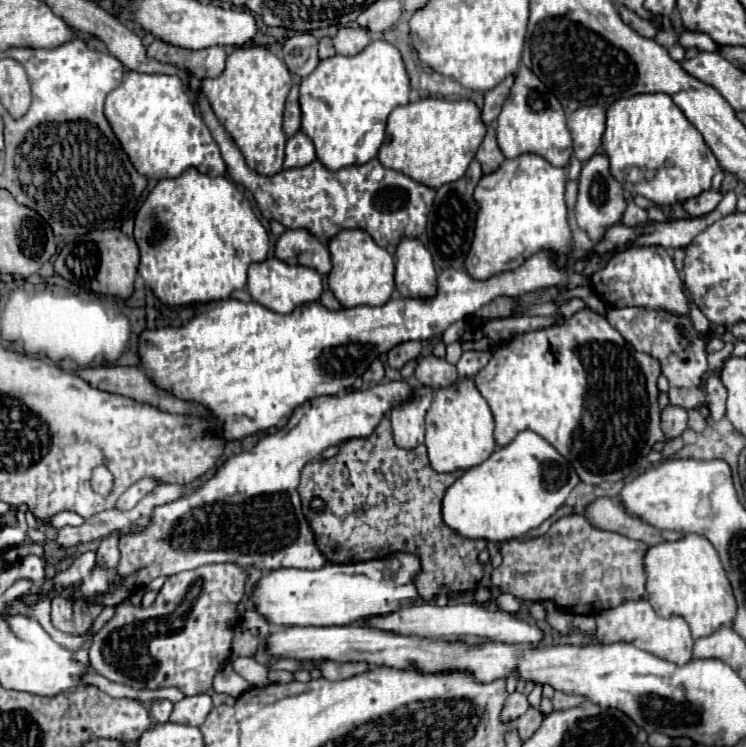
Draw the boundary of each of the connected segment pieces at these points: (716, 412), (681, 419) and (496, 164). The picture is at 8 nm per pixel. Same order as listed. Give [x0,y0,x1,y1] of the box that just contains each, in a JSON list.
[[705,367,727,423],[661,405,687,439],[475,123,505,175]]

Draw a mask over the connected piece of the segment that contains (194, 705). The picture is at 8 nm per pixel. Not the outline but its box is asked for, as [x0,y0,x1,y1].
[169,693,211,727]

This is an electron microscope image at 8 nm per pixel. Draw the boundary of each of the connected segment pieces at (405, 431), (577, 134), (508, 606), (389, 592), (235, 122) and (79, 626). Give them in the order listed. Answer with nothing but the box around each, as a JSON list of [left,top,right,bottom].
[[391,395,431,449],[567,105,605,161],[495,595,521,613],[253,553,421,625],[201,47,293,175],[51,595,103,635]]

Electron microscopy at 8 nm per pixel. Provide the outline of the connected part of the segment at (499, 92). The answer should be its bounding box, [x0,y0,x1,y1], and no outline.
[481,75,515,125]

